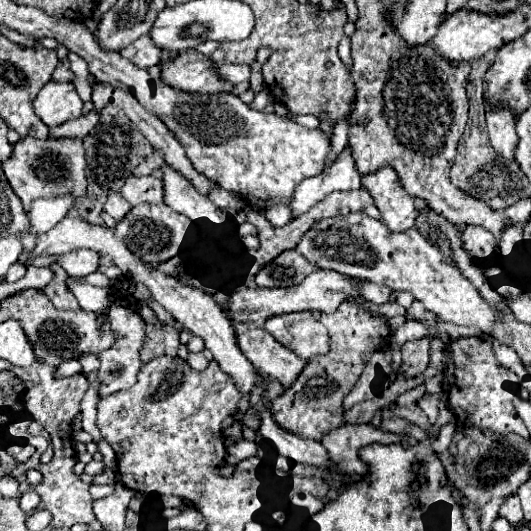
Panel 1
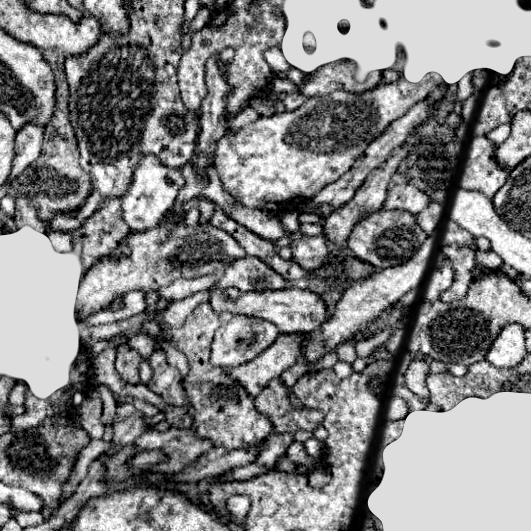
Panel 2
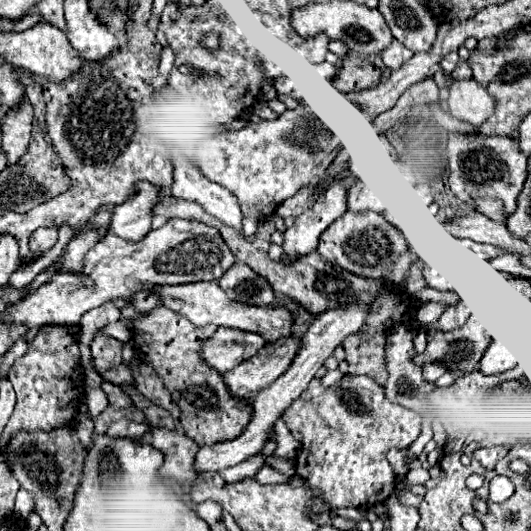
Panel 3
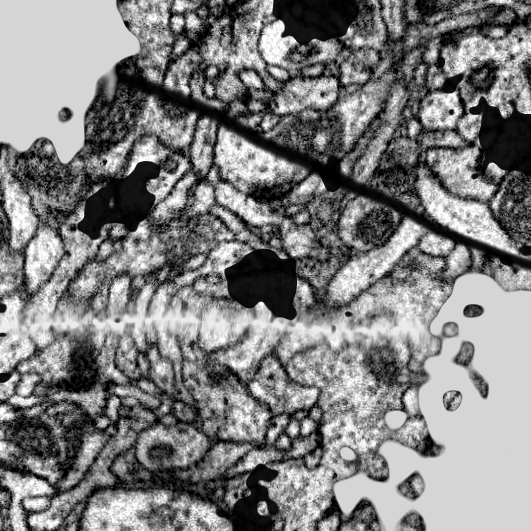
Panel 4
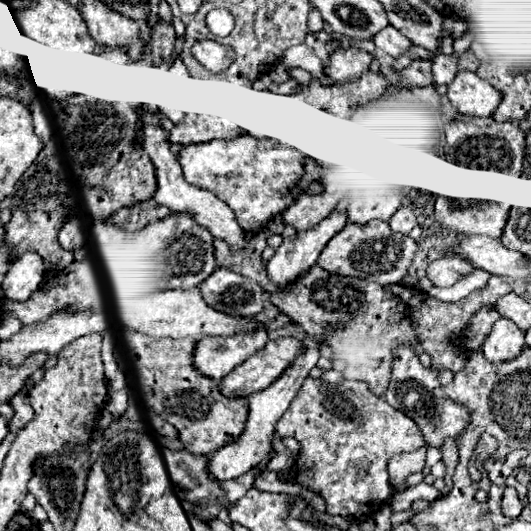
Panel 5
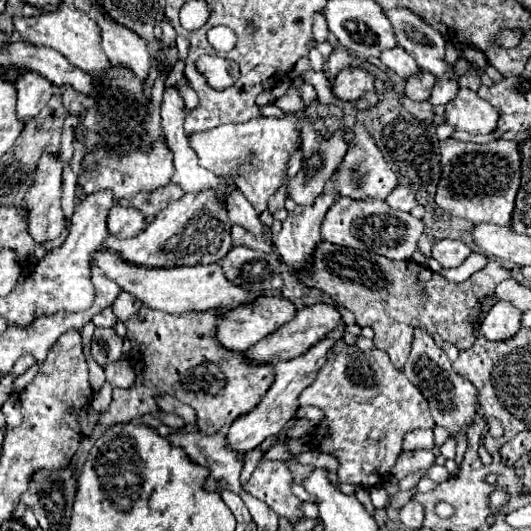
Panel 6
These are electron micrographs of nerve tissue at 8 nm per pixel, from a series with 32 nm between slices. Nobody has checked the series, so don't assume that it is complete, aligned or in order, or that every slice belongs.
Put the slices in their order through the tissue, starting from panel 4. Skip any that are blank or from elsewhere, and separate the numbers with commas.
4, 2, 1, 3, 5, 6

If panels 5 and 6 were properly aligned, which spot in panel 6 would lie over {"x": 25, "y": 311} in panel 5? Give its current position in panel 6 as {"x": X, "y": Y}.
{"x": 9, "y": 306}

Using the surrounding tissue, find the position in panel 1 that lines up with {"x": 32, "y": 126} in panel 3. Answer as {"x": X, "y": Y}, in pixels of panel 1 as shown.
{"x": 482, "y": 113}

